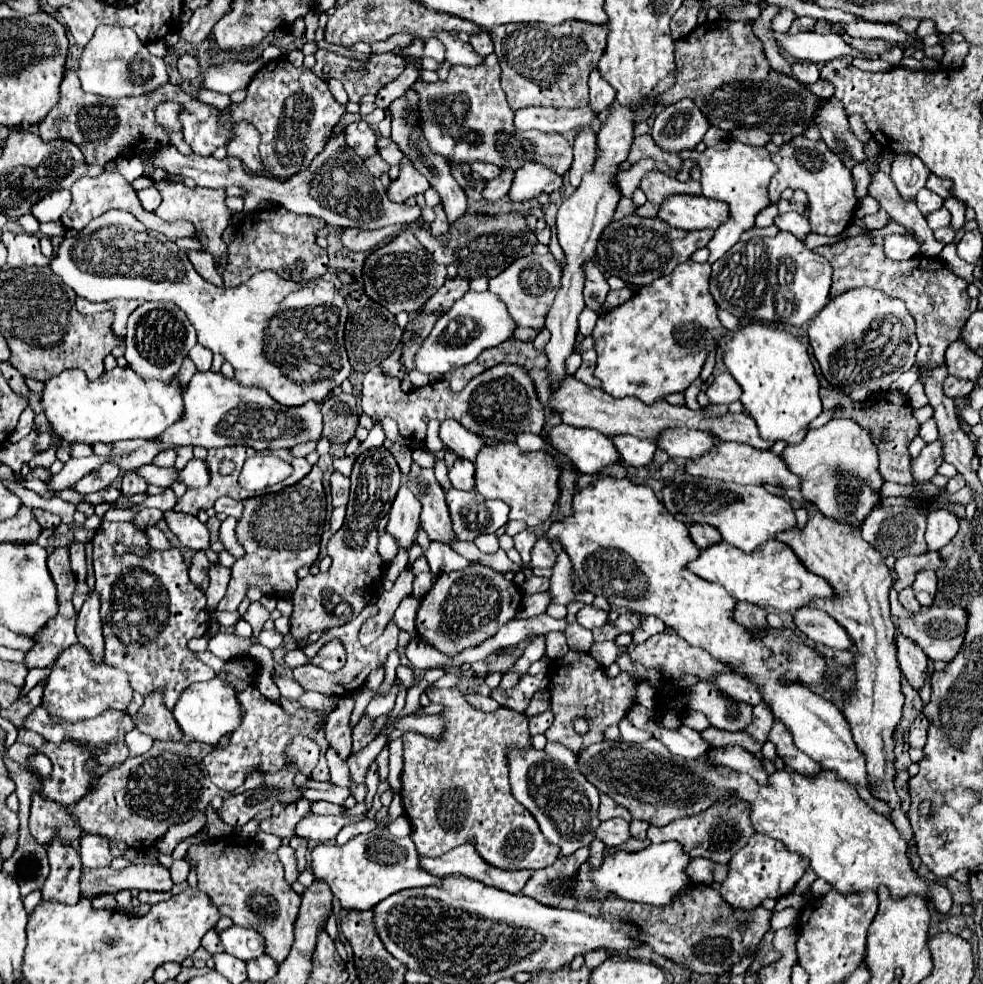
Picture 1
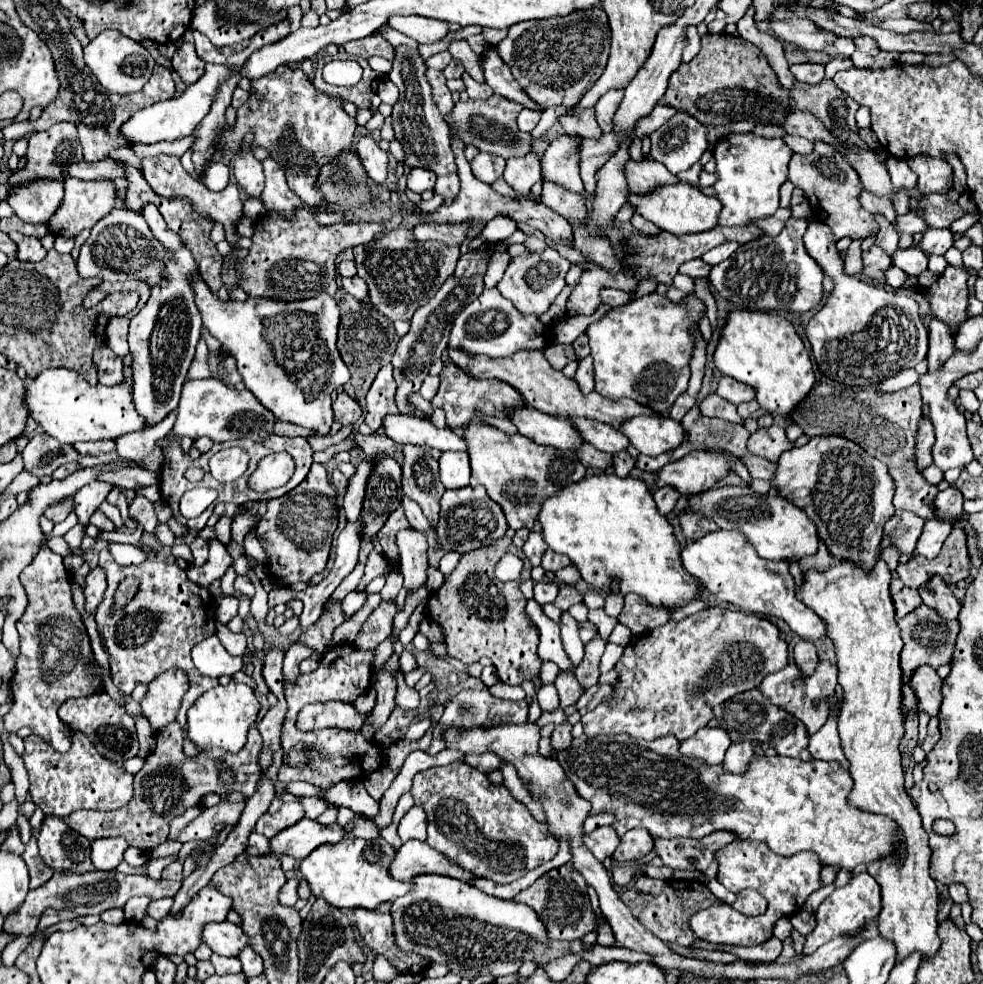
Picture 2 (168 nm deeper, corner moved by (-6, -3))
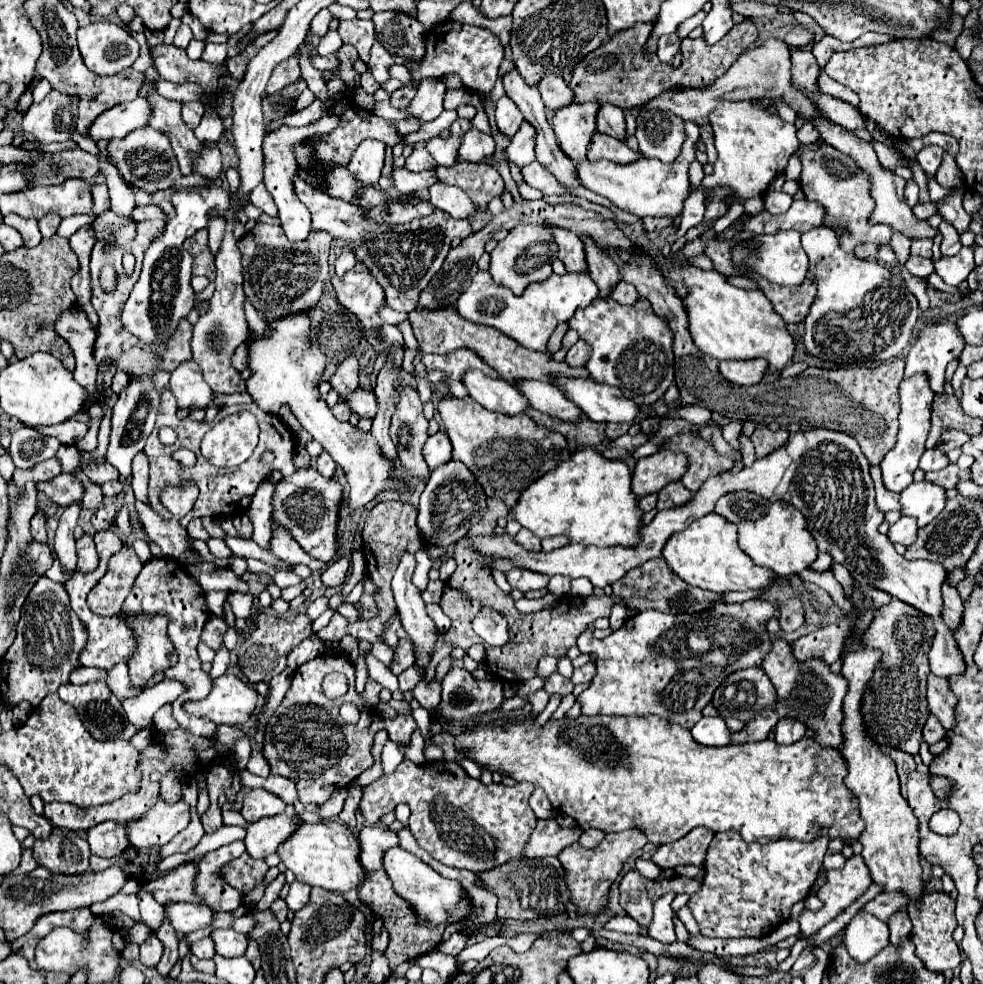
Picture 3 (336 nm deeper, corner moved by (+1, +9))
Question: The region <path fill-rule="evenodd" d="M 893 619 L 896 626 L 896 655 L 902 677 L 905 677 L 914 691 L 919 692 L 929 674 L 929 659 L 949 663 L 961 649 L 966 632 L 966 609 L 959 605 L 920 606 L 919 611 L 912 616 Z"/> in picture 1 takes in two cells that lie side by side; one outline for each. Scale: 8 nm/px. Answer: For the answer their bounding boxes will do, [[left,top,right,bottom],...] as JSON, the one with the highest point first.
[[893,605,966,663],[896,633,929,691]]

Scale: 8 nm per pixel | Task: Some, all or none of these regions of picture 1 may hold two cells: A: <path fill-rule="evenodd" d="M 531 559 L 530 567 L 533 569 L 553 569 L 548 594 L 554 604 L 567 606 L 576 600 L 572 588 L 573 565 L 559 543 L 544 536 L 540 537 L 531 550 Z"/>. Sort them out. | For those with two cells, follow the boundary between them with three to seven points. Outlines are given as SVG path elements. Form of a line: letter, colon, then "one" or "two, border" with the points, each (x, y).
A: two, border (548, 539), (547, 541), (556, 553), (556, 560), (552, 568)

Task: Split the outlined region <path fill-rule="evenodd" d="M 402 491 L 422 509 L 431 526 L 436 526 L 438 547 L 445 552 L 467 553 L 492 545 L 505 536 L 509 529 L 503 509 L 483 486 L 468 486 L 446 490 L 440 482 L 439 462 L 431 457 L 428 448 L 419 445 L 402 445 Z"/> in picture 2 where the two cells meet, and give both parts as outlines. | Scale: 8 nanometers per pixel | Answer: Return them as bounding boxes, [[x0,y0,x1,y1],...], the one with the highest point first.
[[402,445,446,526],[436,486,509,553]]

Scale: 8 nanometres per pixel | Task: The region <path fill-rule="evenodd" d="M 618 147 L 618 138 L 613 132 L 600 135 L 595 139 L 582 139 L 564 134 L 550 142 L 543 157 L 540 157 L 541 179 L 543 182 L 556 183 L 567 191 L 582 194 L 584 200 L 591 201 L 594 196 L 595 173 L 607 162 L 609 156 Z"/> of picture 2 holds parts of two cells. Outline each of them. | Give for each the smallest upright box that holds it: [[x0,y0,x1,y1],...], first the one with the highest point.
[[578,132,618,201],[540,134,584,194]]

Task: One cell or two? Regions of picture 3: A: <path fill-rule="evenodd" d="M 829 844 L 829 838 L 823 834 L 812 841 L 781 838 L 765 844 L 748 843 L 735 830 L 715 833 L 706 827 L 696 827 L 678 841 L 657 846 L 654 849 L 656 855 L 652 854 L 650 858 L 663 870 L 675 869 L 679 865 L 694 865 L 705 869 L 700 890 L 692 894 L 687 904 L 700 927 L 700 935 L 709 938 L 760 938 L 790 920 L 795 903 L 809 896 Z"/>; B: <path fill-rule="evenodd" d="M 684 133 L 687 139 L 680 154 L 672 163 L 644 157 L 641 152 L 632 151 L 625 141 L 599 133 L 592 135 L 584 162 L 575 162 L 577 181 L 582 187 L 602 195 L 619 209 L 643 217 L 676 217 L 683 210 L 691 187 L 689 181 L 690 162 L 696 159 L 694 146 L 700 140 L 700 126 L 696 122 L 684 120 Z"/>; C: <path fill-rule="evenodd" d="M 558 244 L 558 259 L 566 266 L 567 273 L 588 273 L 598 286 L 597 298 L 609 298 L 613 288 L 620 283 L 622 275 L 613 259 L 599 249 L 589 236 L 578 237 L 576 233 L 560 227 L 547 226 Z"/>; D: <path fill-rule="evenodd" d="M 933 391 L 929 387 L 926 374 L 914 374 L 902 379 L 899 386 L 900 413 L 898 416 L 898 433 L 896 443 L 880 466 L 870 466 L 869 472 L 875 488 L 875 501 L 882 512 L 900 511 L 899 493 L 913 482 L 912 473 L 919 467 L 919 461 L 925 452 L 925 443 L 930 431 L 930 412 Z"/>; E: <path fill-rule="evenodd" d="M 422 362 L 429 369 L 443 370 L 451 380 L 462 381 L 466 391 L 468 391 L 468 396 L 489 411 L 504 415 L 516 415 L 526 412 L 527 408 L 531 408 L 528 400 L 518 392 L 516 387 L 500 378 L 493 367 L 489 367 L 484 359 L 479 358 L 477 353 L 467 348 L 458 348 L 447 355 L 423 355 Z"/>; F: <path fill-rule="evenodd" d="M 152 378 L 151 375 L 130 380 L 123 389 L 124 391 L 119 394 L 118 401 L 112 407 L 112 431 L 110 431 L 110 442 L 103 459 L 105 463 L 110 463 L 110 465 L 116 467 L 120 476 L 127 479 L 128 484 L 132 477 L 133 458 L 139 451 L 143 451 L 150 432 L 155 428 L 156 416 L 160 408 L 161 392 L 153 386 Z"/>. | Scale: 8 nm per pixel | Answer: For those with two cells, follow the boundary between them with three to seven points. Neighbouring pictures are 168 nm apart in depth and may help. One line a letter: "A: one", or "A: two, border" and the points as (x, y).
A: two, border (715, 833), (706, 849), (703, 867)
B: two, border (643, 156), (624, 164), (603, 157), (597, 160), (586, 158)
C: two, border (581, 238), (585, 255), (587, 271)
D: two, border (880, 466), (883, 485), (888, 490), (898, 494)
E: two, border (498, 377), (488, 376), (479, 369), (468, 369), (461, 376), (461, 380)
F: one

